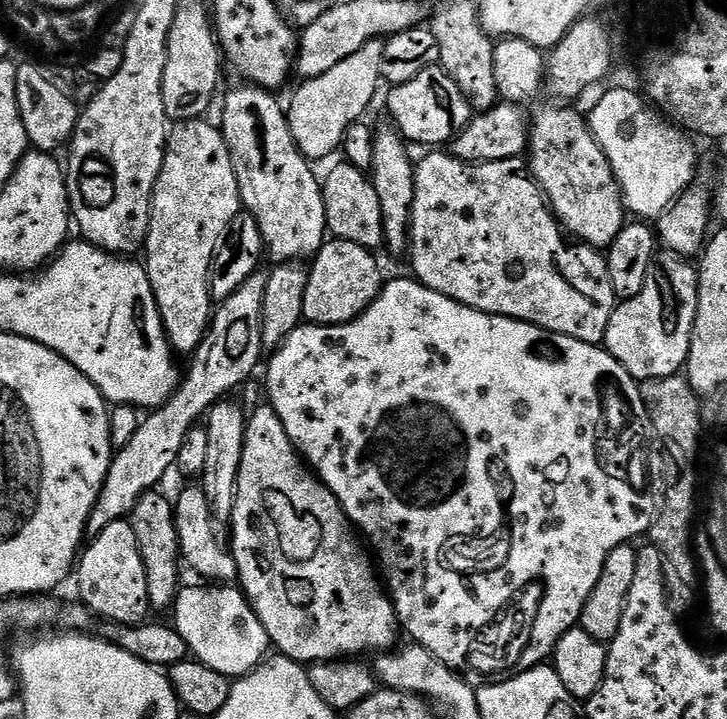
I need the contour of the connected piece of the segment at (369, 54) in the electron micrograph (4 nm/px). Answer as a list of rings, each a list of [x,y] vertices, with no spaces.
[[[383,39],[366,42],[358,54],[342,58],[338,66],[326,70],[326,74],[318,74],[318,78],[303,81],[299,85],[301,88],[293,94],[292,105],[288,104],[286,108],[287,118],[297,149],[309,161],[324,160],[335,148],[337,151],[343,145],[346,130],[365,119],[364,115],[382,85],[383,49]]]

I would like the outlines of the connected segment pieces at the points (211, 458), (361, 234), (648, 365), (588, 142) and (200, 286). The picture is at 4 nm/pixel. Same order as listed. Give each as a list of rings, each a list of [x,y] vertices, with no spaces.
[[[232,398],[219,400],[208,411],[206,423],[207,457],[206,466],[198,477],[199,487],[204,489],[206,500],[217,522],[228,522],[232,519],[236,491],[238,490],[238,470],[242,466],[242,450],[246,442],[246,426],[248,416]]]
[[[339,162],[323,177],[327,231],[335,239],[358,242],[363,248],[379,249],[384,244],[382,205],[378,202],[378,190],[374,190],[369,173],[358,170],[353,164]]]
[[[657,251],[652,259],[650,274],[646,274],[646,282],[642,285],[642,290],[638,290],[634,298],[619,301],[616,309],[610,314],[603,347],[607,348],[608,353],[617,359],[638,382],[677,375],[688,363],[699,293],[700,273],[697,265],[691,259],[680,256],[676,252]]]
[[[572,106],[560,107],[564,108],[544,108],[536,117],[531,117],[526,153],[528,171],[536,185],[544,192],[548,207],[556,215],[565,233],[581,244],[607,250],[614,242],[614,238],[618,238],[626,223],[624,196],[620,192],[620,184],[616,181],[616,175],[602,146],[588,129],[587,119],[583,115],[579,116]]]
[[[204,118],[181,120],[169,131],[162,170],[152,191],[146,267],[164,332],[168,335],[173,353],[176,354],[195,352],[208,333],[208,326],[214,315],[214,301],[210,294],[212,259],[216,257],[216,249],[228,235],[230,222],[234,222],[234,218],[242,210],[238,178],[235,177],[230,151],[227,150],[221,129],[215,123],[212,125],[207,124],[208,122]]]

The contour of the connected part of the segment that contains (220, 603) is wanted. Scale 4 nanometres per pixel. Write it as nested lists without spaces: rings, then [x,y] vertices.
[[[228,584],[201,585],[181,587],[172,607],[172,615],[174,614],[173,627],[186,642],[191,655],[202,661],[204,665],[231,680],[247,676],[257,665],[263,663],[271,649],[271,640],[266,634],[265,627],[262,626],[258,616],[254,614],[251,604],[239,587]]]

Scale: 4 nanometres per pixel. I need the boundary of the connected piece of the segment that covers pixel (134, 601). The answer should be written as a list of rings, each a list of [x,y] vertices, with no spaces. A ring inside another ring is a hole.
[[[131,519],[110,522],[106,530],[91,537],[90,543],[78,557],[74,569],[75,580],[76,588],[80,591],[79,603],[99,619],[101,616],[101,621],[133,625],[145,623],[149,619],[146,566],[142,566],[142,550],[138,550],[138,538],[134,534]]]

